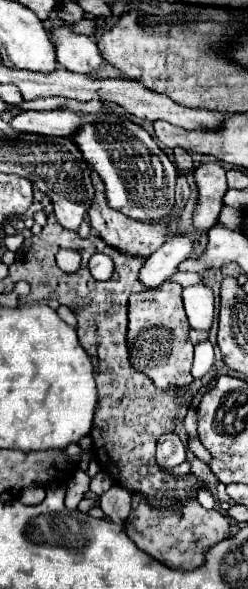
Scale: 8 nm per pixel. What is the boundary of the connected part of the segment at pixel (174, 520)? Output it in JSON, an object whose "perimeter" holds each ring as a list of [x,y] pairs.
{"perimeter":[[[133,494],[131,514],[125,520],[127,536],[149,556],[161,564],[179,570],[193,570],[205,562],[205,550],[223,538],[231,536],[227,516],[219,510],[205,510],[197,500],[187,500],[179,510],[175,508],[153,508],[143,494]]]}

